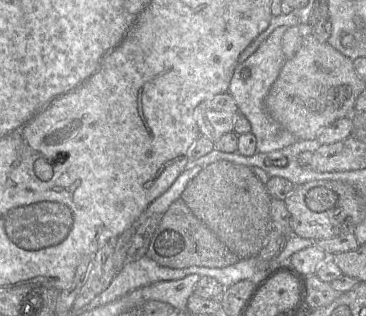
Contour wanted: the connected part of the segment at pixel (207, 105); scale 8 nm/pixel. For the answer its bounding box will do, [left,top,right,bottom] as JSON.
[194,91,238,142]

